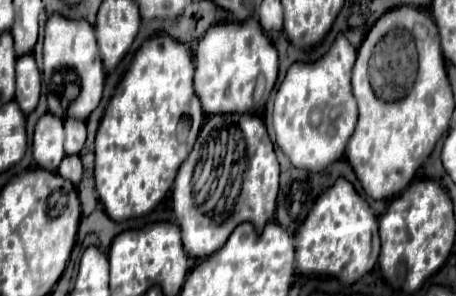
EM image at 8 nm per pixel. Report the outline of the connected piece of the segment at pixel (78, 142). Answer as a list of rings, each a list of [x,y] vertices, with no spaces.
[[[66,119],[64,129],[66,129],[66,141],[64,141],[66,155],[78,155],[80,149],[84,147],[84,141],[86,141],[86,123]]]

